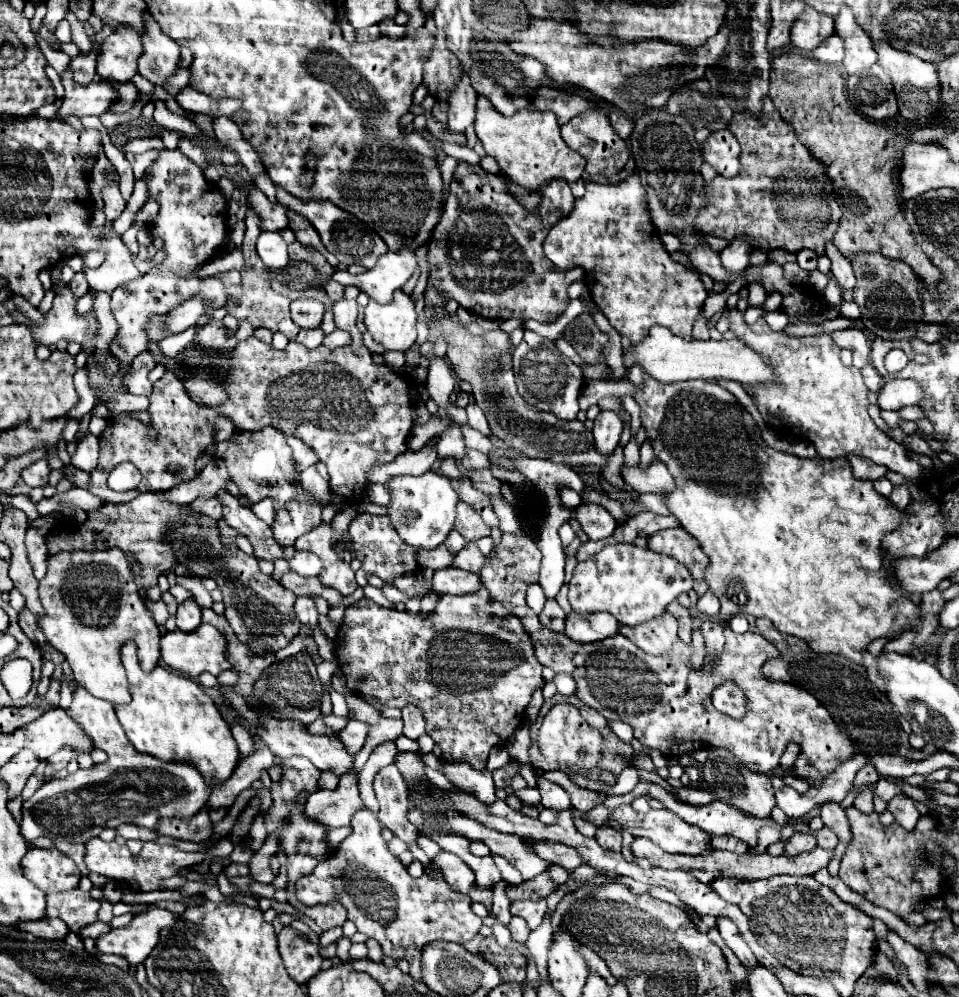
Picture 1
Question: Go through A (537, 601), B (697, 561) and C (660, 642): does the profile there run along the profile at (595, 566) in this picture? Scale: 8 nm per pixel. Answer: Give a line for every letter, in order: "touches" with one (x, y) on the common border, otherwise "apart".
A: apart
B: touches (675, 559)
C: touches (643, 622)

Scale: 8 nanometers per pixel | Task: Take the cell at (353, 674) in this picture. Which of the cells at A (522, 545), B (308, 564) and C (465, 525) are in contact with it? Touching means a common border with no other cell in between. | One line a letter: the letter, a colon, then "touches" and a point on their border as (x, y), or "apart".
A: touches (499, 601)
B: apart
C: apart

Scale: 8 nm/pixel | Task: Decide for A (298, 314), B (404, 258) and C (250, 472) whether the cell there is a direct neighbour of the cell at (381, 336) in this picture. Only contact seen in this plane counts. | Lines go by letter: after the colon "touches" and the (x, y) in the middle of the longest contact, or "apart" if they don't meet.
A: apart
B: touches (388, 299)
C: apart

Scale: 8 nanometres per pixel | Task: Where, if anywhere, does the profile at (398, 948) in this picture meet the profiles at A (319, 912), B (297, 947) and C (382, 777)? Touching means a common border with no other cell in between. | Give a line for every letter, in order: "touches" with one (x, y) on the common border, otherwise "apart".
A: touches (323, 903)
B: apart
C: touches (379, 821)

